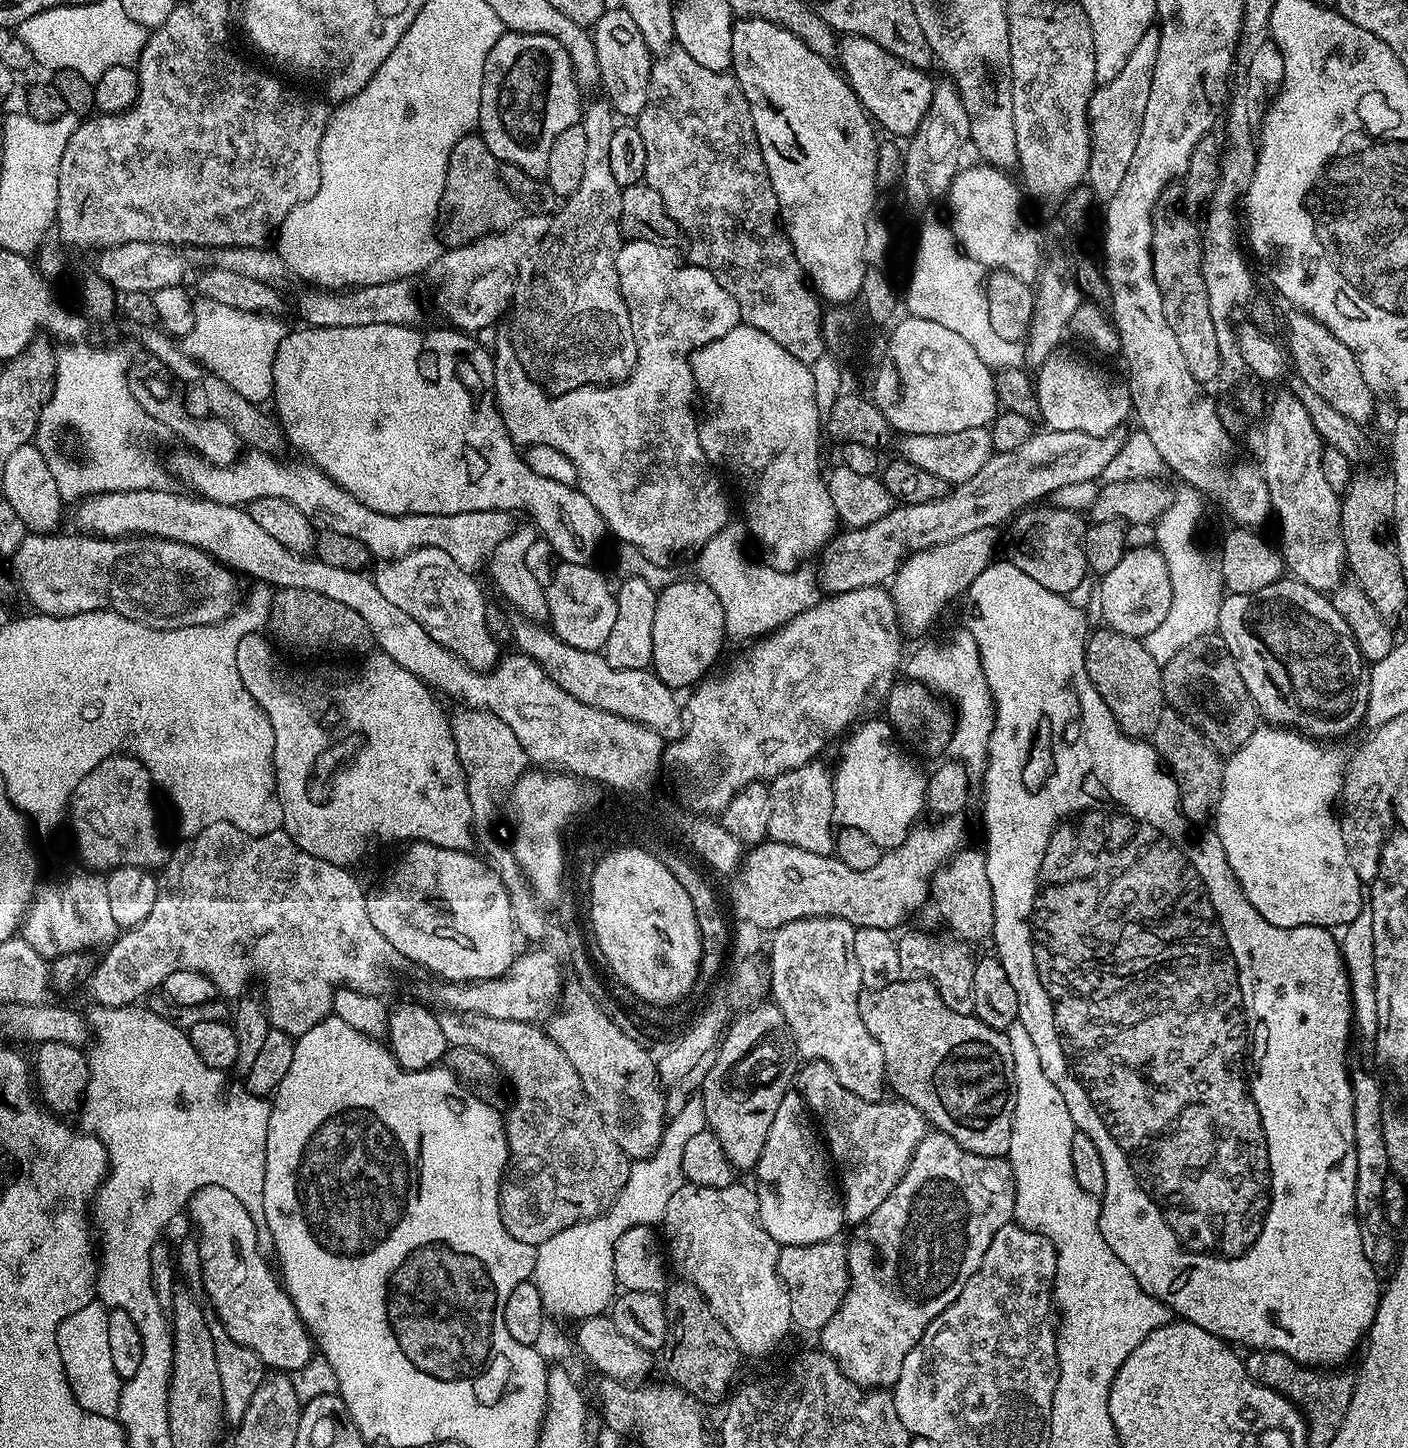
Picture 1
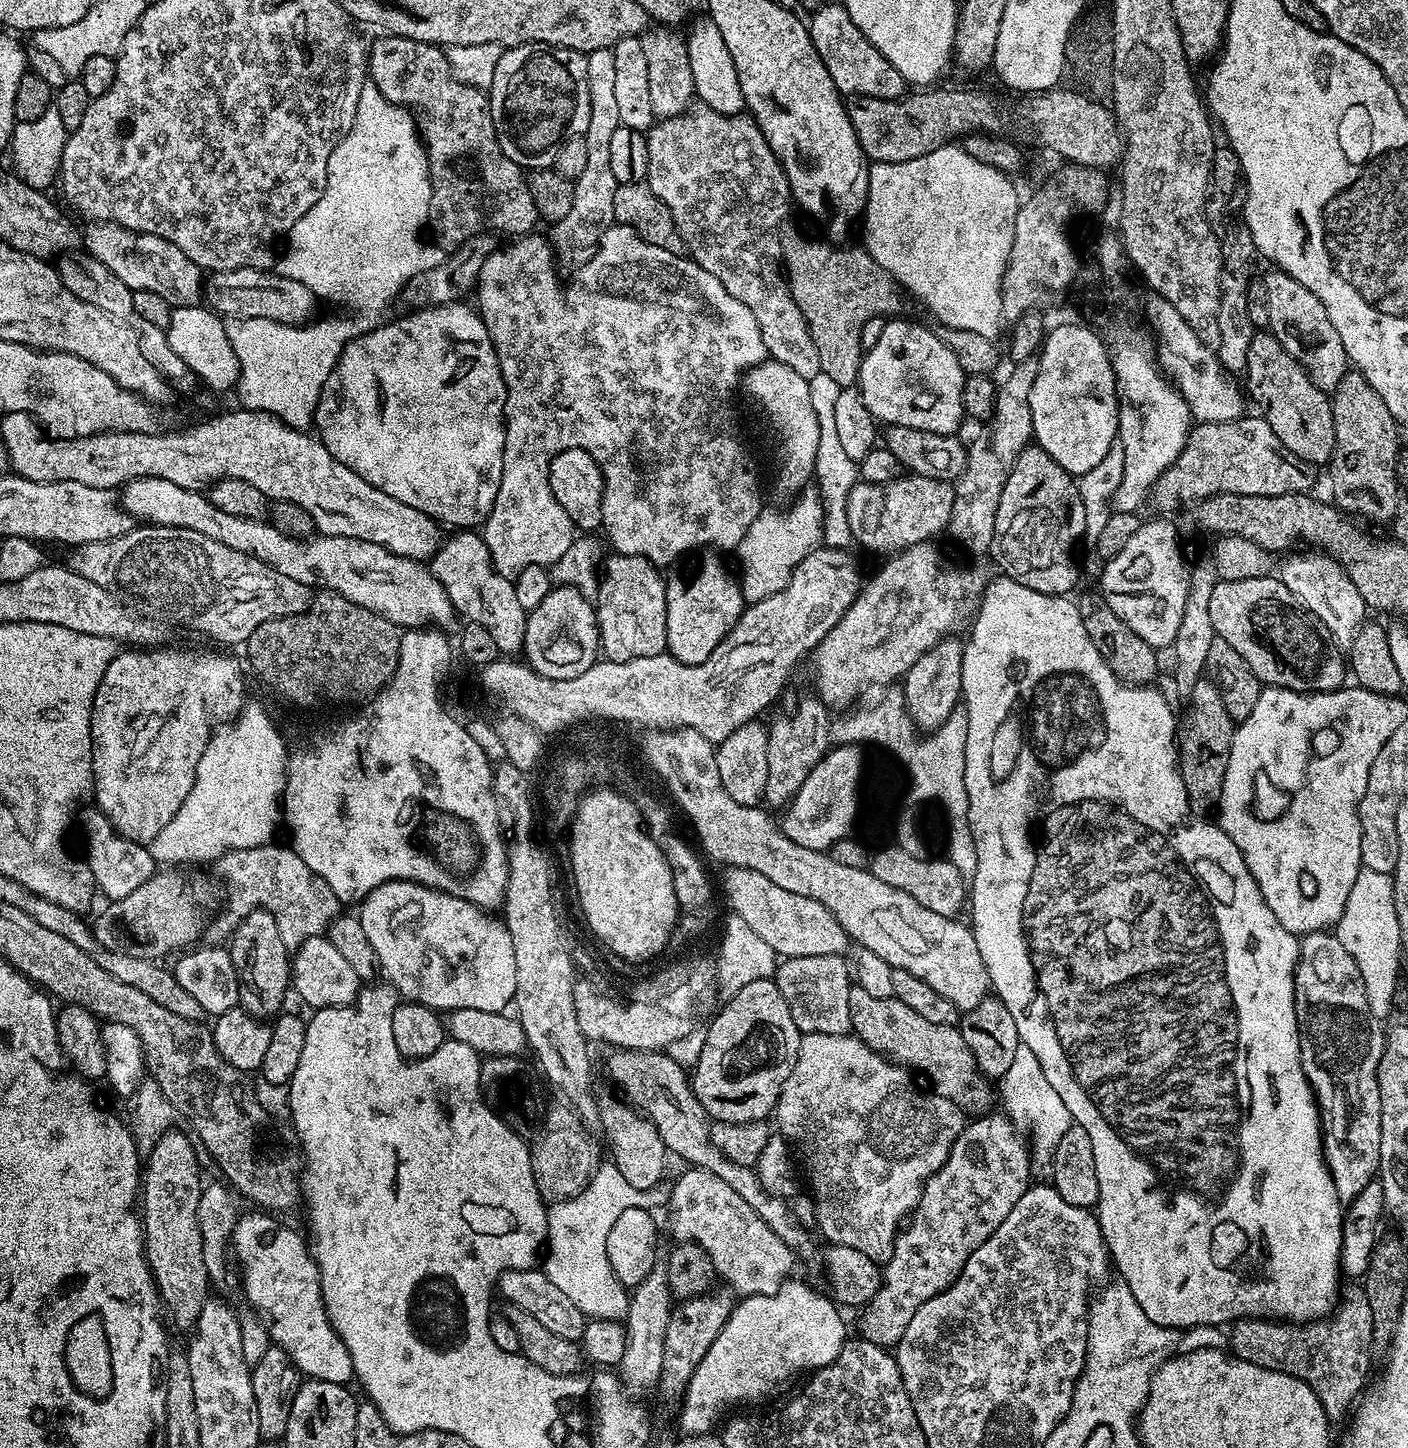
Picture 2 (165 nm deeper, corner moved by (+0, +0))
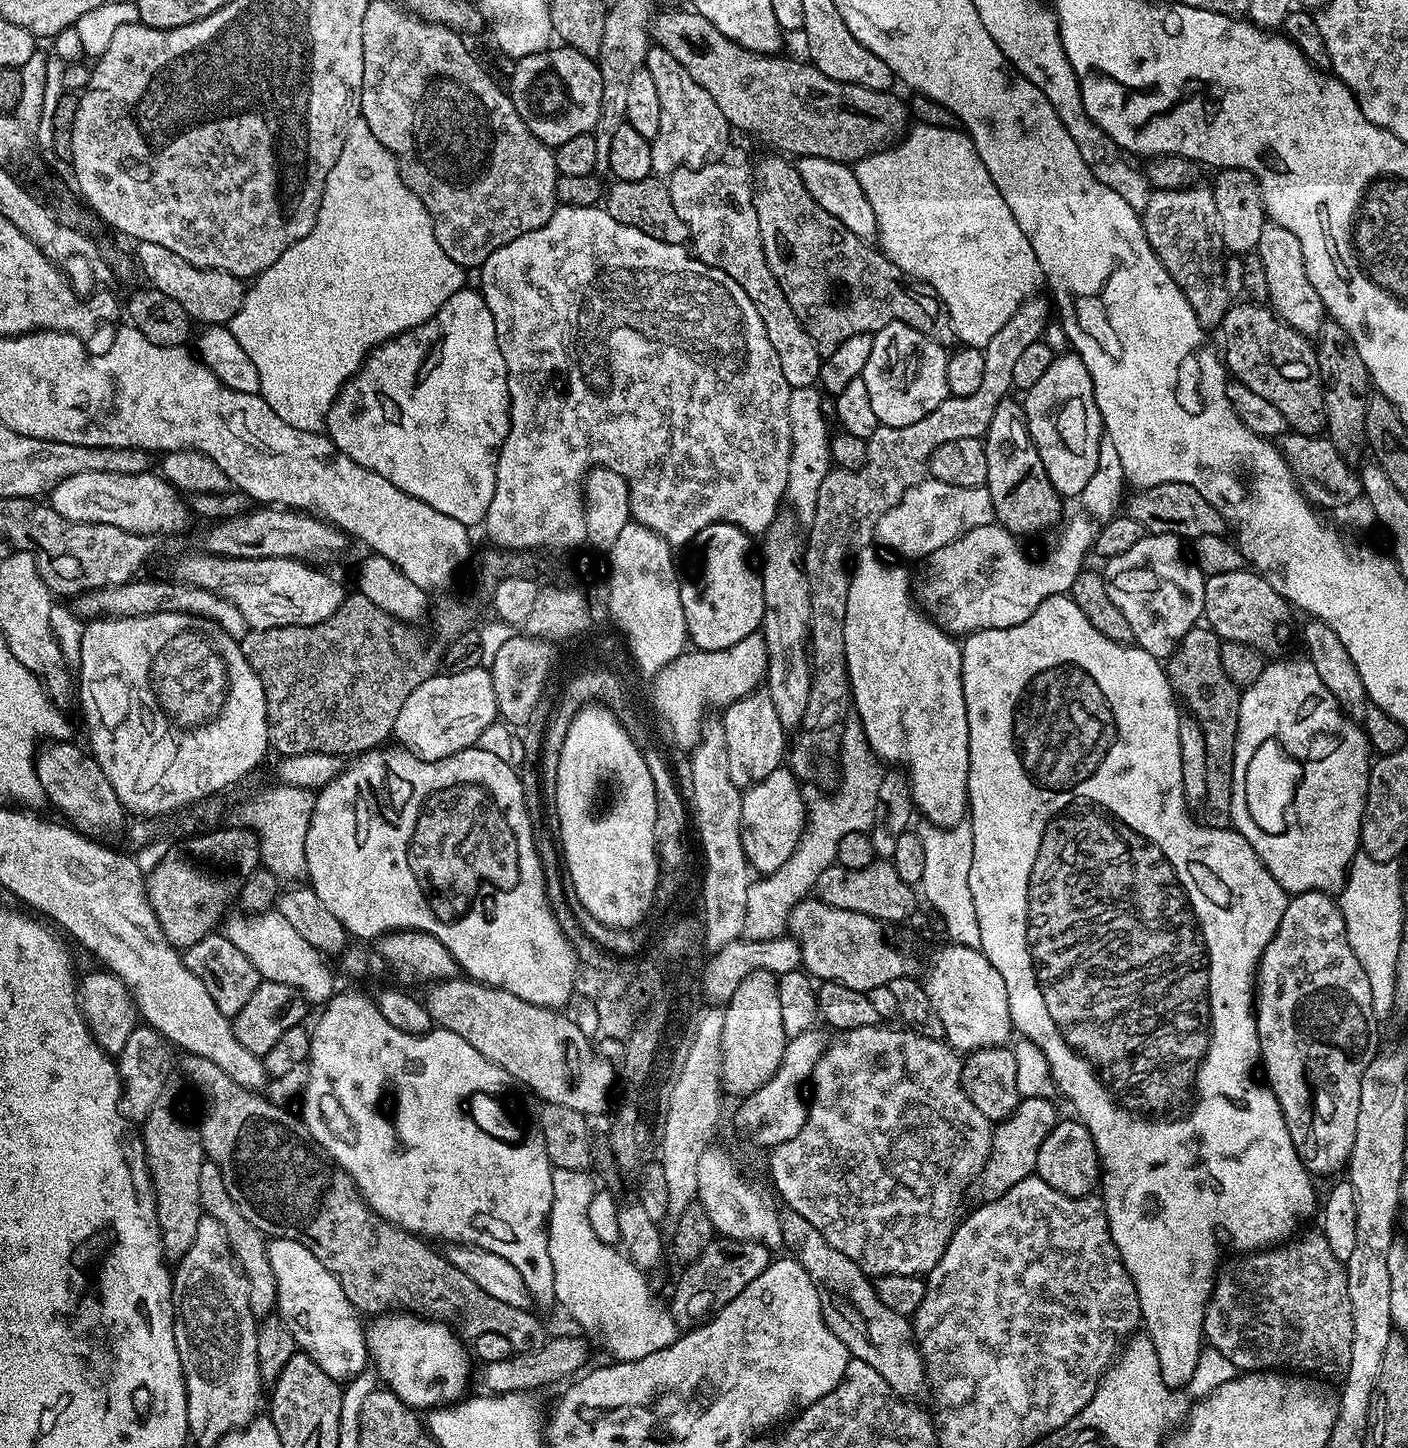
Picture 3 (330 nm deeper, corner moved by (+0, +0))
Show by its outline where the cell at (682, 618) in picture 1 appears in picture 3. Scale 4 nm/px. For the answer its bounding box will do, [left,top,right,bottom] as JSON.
[680,522,764,651]

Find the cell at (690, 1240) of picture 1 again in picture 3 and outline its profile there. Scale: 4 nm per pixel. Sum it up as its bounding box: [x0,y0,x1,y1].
[696,1146,784,1250]

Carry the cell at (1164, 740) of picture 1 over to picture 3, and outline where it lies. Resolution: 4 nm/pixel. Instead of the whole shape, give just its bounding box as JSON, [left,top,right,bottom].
[1166,626,1240,828]

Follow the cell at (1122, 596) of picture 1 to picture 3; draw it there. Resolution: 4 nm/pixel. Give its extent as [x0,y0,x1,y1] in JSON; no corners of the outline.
[1102,534,1205,662]

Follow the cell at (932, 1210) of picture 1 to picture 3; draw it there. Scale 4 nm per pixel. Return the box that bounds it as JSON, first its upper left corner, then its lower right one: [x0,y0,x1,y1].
[978,1096,1058,1198]

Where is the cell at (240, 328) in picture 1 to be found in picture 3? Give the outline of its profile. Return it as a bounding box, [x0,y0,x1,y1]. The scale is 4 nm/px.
[238,119,466,433]

